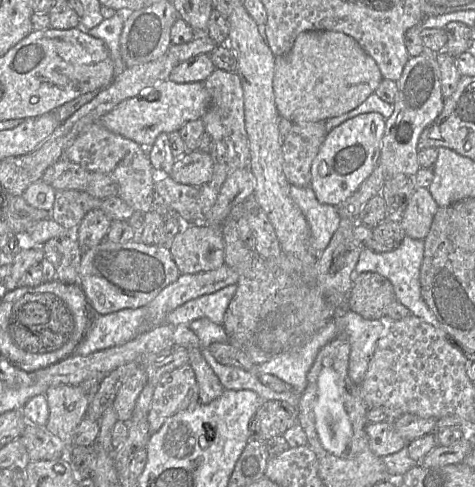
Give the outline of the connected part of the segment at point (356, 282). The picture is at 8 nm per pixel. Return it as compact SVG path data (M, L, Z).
M375 272L354 277L347 309L368 320L386 319L388 307L396 300L392 283Z

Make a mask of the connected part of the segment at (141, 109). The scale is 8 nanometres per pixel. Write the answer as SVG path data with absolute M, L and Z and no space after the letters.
M158 82L139 95L128 98L100 119L109 131L135 141L142 147L151 147L161 133L180 130L186 123L202 119L209 108L211 96L204 82Z

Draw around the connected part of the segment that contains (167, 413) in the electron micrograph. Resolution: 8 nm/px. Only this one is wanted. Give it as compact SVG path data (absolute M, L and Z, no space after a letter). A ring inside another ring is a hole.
M187 363L164 373L155 385L147 420L150 435L166 419L199 403L198 386L192 367Z

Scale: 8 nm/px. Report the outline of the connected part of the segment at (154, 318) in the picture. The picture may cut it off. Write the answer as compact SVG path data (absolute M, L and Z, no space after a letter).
M226 264L212 271L181 274L175 282L165 287L146 305L147 313L144 321L139 326L139 334L167 324L168 314L187 301L234 285L238 278L238 273Z

